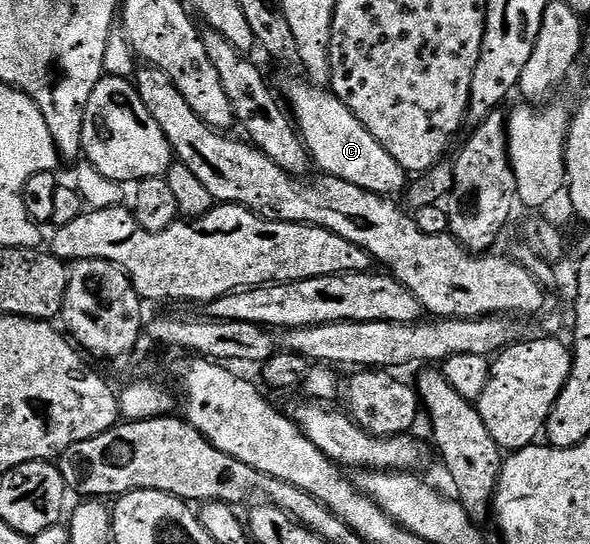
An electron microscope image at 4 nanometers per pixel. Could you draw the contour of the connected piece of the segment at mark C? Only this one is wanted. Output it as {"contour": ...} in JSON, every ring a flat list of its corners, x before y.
{"contour":[[302,81,291,84,285,95,293,106,291,115,305,148,309,150,310,160,316,166,318,163,324,174,351,181,351,185,359,185,359,189,386,197,396,196,396,191,406,190,407,173,399,161,395,161,395,157,391,157,391,153,387,153,387,149,383,149,383,145,379,145,379,141,375,141,367,129,363,129,355,113,351,113,351,109,347,109,347,105,343,105,343,101,339,101,332,90]]}

